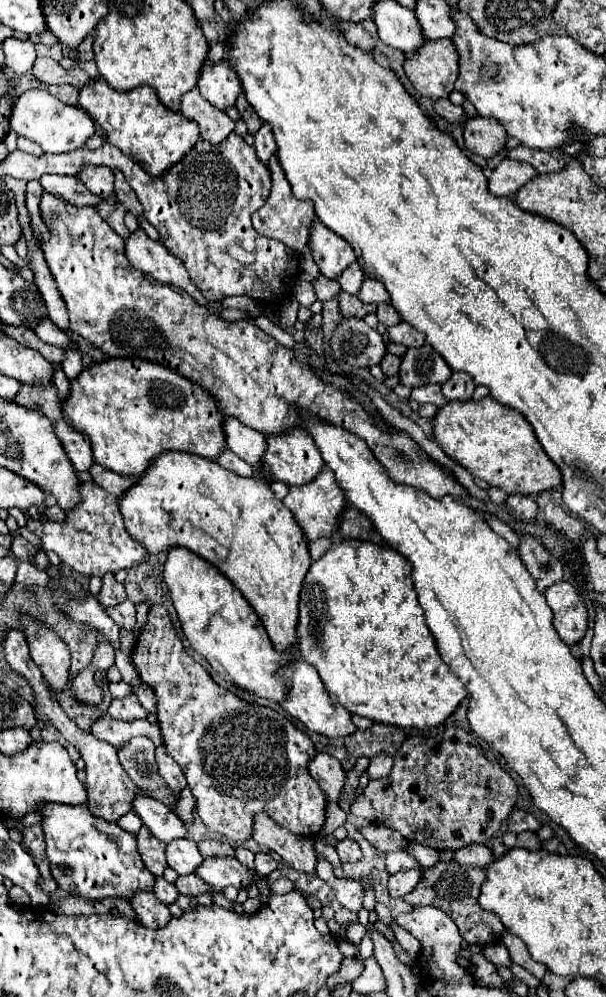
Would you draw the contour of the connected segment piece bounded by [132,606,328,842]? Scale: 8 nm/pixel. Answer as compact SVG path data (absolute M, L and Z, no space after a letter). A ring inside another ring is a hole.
M152 606L152 608L150 608L148 622L146 622L146 626L144 626L144 630L142 630L138 642L136 642L136 650L134 650L132 660L134 660L134 666L136 666L138 674L140 674L140 678L142 678L142 680L154 690L154 694L156 694L156 700L158 700L158 710L156 710L156 714L158 714L158 726L160 726L160 730L162 730L164 748L166 748L168 754L174 758L174 762L182 768L182 772L184 772L184 776L186 776L186 780L188 780L188 786L192 788L192 794L196 796L196 812L198 812L198 816L200 816L200 820L204 822L206 828L210 828L212 832L218 832L218 834L222 834L222 836L226 836L226 838L230 838L230 840L234 840L234 842L246 842L248 838L252 837L252 832L254 832L254 816L260 814L260 812L264 812L264 814L268 814L268 818L272 818L278 826L290 830L290 832L296 834L296 836L314 838L314 836L320 834L320 830L322 830L322 826L324 826L324 820L326 820L326 804L328 804L328 800L326 800L324 792L320 790L318 782L316 782L316 780L310 776L310 772L308 772L308 760L314 756L314 744L312 744L312 740L310 740L302 730L298 730L286 716L278 714L276 710L272 710L272 708L268 708L268 706L248 704L248 702L244 702L242 698L238 698L236 694L232 694L232 692L228 692L226 688L218 686L218 684L210 678L210 674L206 672L206 668L204 668L202 664L198 664L196 660L192 660L192 656L184 650L184 644L180 642L178 634L174 632L172 622L170 622L170 616L168 616L168 612L166 612L164 606ZM252 714L254 714L258 720L252 720L252 718L250 718Z

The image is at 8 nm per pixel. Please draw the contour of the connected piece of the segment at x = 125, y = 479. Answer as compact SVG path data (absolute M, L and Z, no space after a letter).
M92 464L90 476L96 484L100 484L102 488L106 488L110 494L116 494L116 496L120 496L124 490L128 490L132 484L138 482L138 476L122 476L116 472L108 472L100 464Z

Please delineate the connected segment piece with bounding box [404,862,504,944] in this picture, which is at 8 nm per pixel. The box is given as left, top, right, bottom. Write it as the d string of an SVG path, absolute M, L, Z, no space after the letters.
M438 862L432 872L422 872L422 880L416 884L412 892L404 896L404 902L412 906L436 906L442 908L450 918L454 918L456 926L462 930L462 938L470 944L492 944L498 942L504 926L496 914L482 910L478 904L480 886L484 882L484 868L466 868L456 862Z

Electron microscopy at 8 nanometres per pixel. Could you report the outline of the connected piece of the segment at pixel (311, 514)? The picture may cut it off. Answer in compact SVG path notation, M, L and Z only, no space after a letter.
M324 466L318 474L318 478L310 480L304 486L292 486L284 498L284 504L292 510L294 518L298 520L298 524L302 526L308 542L314 542L322 536L332 536L336 530L336 522L338 516L342 514L342 510L346 508L346 496L340 490L340 486L334 480L334 474L328 466Z

